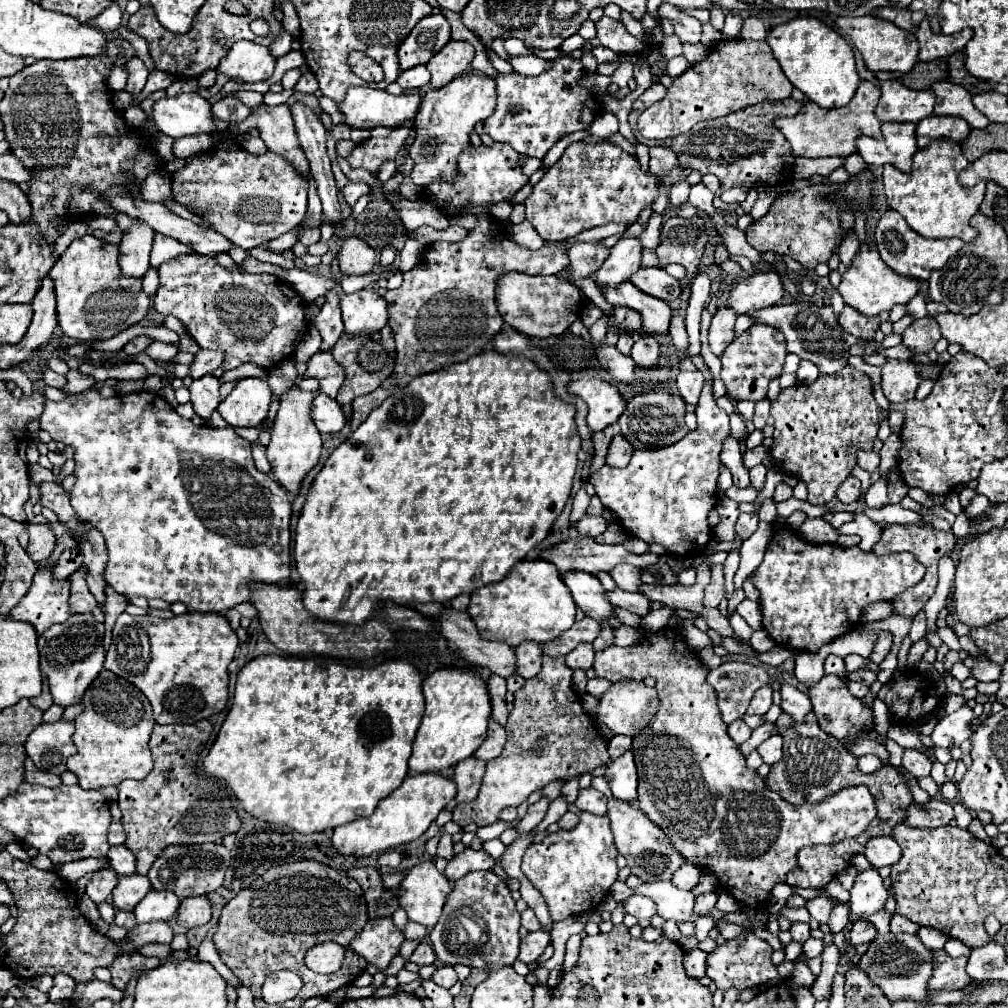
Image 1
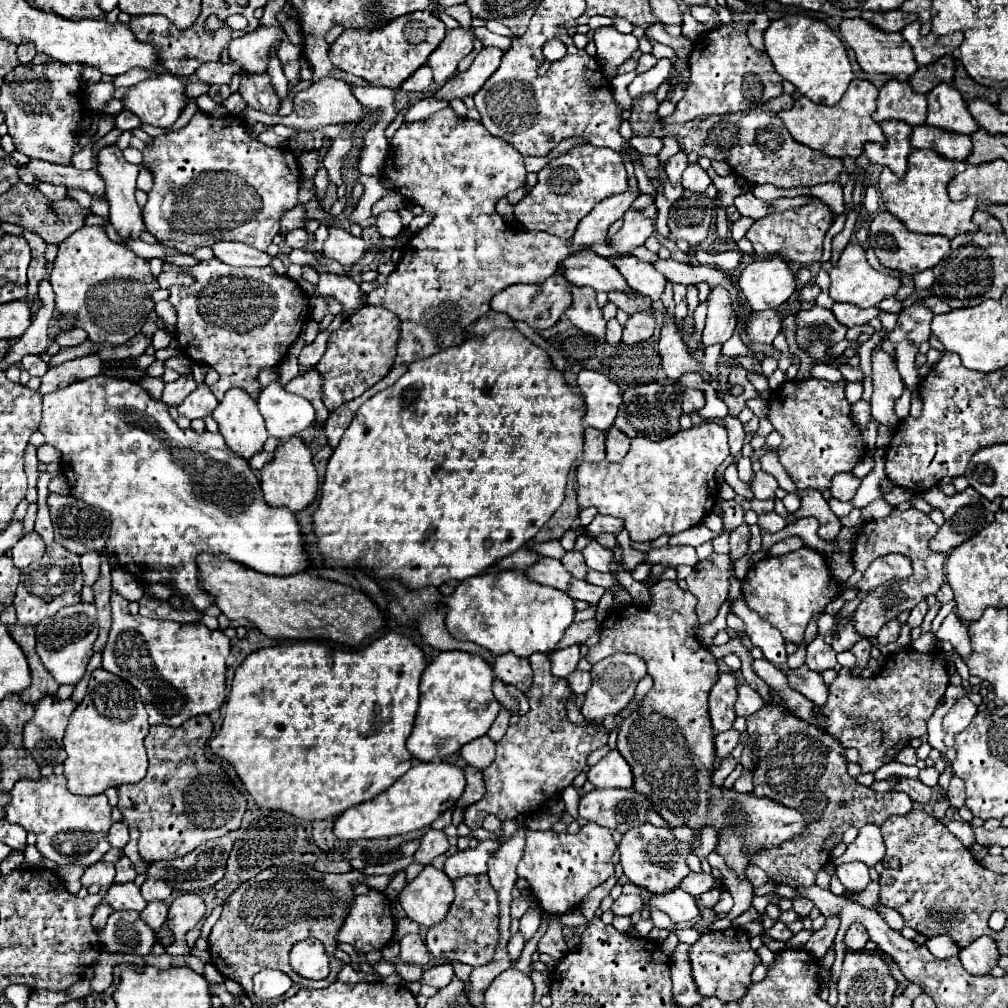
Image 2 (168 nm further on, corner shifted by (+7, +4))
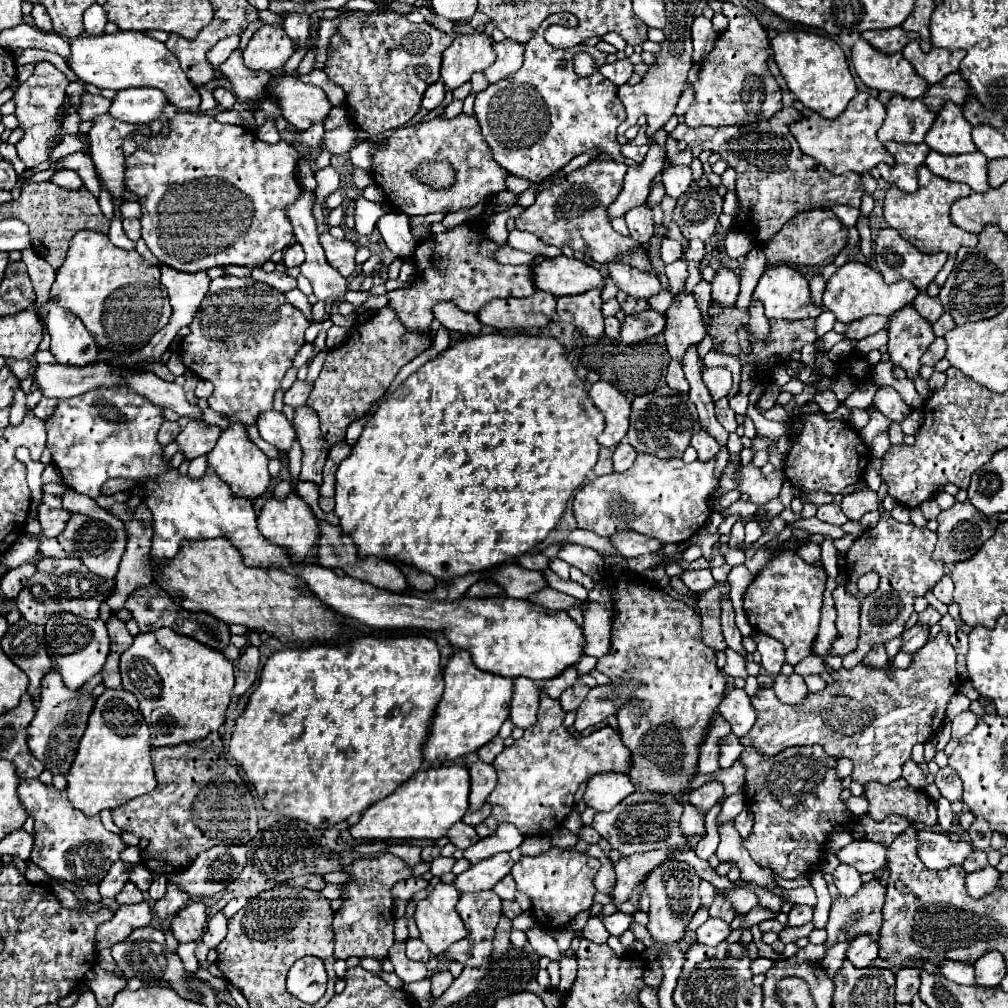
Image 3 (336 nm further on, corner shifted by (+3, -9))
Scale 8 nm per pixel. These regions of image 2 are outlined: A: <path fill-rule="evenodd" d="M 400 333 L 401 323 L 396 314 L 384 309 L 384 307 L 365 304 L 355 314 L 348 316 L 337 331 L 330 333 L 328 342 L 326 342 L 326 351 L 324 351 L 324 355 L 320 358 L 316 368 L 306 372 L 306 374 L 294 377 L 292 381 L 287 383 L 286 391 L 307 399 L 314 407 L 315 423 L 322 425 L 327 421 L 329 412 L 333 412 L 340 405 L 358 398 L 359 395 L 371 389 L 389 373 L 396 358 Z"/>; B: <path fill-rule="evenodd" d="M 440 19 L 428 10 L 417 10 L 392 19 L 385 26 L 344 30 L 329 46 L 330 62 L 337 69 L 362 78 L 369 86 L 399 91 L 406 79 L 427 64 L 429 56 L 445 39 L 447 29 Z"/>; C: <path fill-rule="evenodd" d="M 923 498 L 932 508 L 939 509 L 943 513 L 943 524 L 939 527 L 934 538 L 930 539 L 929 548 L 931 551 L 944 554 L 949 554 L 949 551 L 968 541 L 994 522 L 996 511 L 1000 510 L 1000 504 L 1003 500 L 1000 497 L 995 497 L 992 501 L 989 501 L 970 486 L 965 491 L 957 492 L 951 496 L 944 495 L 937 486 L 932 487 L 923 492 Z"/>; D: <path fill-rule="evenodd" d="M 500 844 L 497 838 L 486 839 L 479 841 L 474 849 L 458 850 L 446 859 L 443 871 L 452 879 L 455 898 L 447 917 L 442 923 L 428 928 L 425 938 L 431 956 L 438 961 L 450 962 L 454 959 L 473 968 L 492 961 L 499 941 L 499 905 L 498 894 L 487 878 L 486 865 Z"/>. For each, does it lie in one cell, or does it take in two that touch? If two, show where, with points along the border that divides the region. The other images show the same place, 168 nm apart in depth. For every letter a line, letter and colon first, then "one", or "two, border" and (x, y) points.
A: two, border (315, 370), (321, 376), (320, 397), (328, 412)
B: one
C: one
D: two, border (486, 874), (465, 874), (452, 881)

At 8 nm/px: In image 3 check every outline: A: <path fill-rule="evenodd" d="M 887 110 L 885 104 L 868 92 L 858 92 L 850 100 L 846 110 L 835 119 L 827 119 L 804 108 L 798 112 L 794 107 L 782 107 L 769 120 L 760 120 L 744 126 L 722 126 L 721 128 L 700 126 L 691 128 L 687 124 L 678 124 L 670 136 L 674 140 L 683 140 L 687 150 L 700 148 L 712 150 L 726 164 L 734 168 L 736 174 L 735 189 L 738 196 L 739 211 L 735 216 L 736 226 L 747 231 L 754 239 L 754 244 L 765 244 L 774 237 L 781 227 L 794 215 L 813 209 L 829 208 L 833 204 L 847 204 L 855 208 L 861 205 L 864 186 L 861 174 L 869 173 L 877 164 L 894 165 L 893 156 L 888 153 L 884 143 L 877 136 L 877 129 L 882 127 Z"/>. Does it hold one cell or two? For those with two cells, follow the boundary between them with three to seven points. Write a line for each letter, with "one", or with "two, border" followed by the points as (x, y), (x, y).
A: two, border (801, 112), (801, 117), (789, 126), (789, 132), (799, 147), (833, 173), (860, 174)

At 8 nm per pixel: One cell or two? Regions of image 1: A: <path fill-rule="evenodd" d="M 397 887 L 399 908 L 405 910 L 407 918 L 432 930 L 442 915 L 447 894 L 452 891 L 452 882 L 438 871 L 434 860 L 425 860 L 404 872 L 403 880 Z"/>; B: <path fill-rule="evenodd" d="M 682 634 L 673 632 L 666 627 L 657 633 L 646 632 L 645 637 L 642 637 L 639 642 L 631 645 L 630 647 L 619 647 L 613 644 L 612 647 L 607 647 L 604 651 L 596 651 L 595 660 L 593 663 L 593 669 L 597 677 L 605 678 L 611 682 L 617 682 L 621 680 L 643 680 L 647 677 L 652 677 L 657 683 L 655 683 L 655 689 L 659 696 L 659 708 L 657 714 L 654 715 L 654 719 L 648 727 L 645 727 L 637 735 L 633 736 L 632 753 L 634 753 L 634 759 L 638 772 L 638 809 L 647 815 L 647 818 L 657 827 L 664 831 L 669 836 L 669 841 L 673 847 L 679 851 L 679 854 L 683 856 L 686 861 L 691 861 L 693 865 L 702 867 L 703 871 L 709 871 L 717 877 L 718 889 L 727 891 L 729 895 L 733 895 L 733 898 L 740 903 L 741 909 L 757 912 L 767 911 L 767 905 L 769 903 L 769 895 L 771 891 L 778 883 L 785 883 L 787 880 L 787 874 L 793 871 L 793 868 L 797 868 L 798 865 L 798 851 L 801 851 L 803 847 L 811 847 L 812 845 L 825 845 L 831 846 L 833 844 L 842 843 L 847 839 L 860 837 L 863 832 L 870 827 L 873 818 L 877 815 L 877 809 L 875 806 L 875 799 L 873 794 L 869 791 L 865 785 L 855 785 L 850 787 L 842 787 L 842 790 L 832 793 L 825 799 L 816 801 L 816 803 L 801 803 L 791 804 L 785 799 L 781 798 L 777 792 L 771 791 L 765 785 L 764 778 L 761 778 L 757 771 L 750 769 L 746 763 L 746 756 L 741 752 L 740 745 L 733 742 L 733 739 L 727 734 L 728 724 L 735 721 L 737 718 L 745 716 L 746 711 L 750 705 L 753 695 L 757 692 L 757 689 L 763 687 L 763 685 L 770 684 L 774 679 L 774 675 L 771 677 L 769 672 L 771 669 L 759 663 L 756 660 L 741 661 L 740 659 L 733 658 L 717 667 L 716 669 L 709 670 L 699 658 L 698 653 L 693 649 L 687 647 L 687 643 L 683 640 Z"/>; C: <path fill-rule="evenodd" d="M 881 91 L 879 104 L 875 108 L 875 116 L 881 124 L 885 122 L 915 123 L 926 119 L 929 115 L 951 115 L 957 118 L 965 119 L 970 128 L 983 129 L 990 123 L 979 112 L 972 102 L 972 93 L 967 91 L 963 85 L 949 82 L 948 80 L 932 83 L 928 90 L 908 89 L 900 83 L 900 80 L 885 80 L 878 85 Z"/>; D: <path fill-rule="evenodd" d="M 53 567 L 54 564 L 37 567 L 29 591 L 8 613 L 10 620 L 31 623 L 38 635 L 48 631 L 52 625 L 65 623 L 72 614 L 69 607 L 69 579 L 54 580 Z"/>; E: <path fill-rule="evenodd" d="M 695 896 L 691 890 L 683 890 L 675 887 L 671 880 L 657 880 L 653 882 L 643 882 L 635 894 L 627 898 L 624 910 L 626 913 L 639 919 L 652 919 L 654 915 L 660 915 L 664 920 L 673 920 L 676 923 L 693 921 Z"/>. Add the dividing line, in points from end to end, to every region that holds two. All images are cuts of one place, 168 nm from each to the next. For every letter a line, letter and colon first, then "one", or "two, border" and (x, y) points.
A: one
B: two, border (709, 670), (705, 680), (713, 689), (717, 697), (717, 706), (721, 718), (727, 724)
C: two, border (930, 87), (935, 98), (934, 113)
D: one
E: two, border (635, 894), (642, 894), (649, 898), (656, 906), (657, 914)

